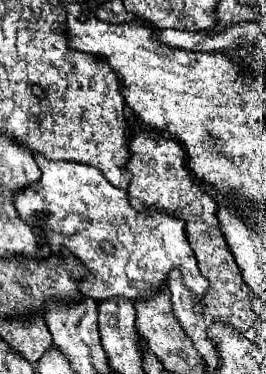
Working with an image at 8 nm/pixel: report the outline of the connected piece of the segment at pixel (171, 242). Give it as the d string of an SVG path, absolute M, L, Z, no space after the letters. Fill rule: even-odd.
M35 156L37 166L41 168L43 176L33 188L27 188L17 198L17 212L21 212L23 220L29 220L31 226L39 228L49 242L49 248L55 256L65 258L65 252L75 256L91 274L81 282L81 294L93 298L97 304L111 298L127 298L127 300L149 300L157 296L167 286L167 274L177 268L181 272L183 284L195 296L195 314L203 312L201 298L209 288L209 282L199 274L197 260L189 246L185 224L179 218L169 216L167 212L151 212L149 216L137 212L125 194L125 190L117 190L111 186L97 168L77 164L77 162L61 162L61 160L47 160L45 156ZM37 212L43 212L43 218L35 218Z

